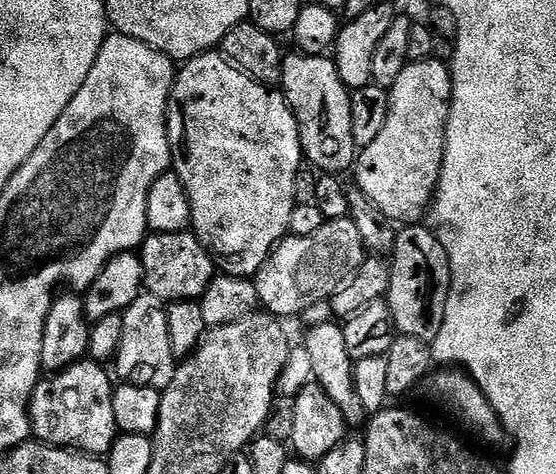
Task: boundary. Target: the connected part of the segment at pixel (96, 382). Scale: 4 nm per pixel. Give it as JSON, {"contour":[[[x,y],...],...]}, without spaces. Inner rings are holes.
{"contour":[[[84,359],[50,379],[40,380],[31,396],[31,432],[36,442],[80,453],[110,453],[117,430],[113,419],[113,377],[98,361]]]}

